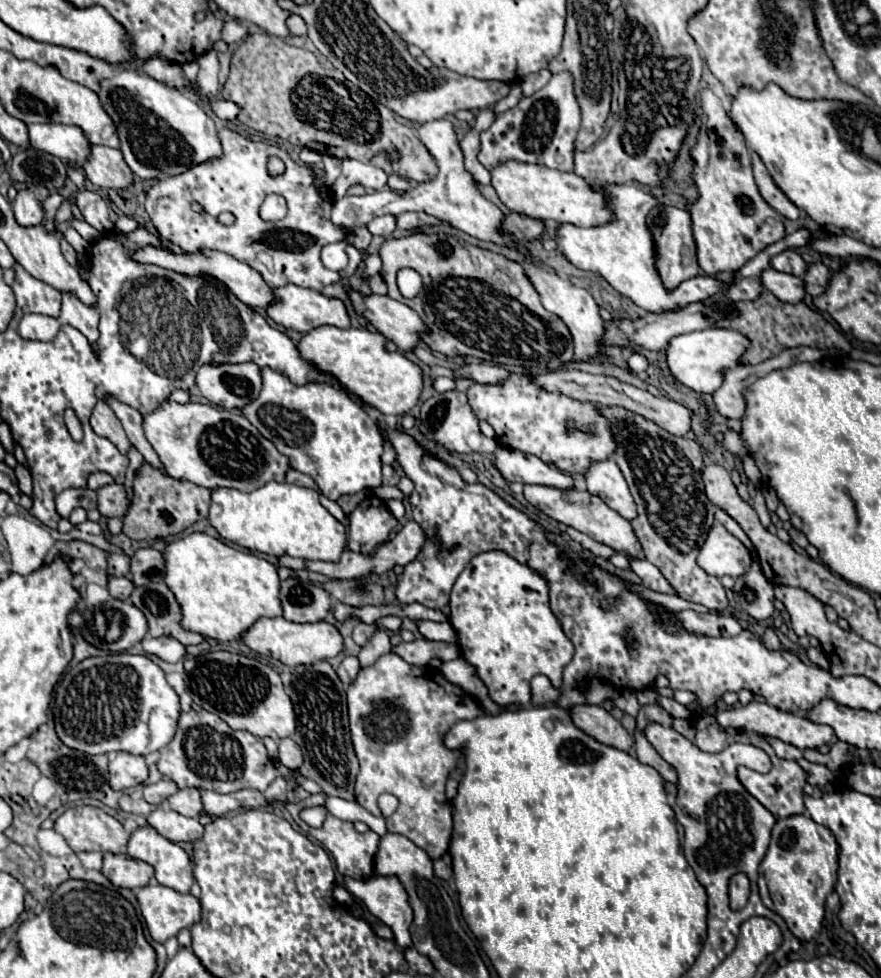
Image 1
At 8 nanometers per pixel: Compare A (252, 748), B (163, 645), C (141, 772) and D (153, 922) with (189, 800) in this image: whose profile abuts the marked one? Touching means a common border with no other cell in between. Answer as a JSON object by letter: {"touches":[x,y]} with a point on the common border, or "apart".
{"A":{"touches":[191,786]},"B":"apart","C":"apart","D":"apart"}

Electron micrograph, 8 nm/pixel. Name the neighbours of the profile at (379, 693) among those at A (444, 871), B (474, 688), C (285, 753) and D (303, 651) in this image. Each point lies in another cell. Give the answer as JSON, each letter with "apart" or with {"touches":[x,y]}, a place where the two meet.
{"A":{"touches":[441,855]},"B":{"touches":[463,689]},"C":"apart","D":"apart"}

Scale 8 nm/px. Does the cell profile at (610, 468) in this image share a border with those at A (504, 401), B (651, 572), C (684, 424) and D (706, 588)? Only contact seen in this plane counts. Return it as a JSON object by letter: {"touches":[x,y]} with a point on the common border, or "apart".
{"A":{"touches":[596,462]},"B":"apart","C":"apart","D":{"touches":[628,487]}}

